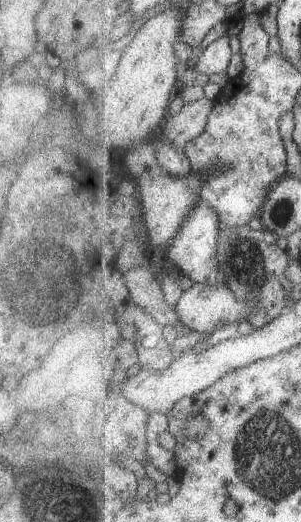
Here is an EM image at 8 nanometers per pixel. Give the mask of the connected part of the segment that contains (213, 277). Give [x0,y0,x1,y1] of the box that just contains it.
[165,203,222,285]

